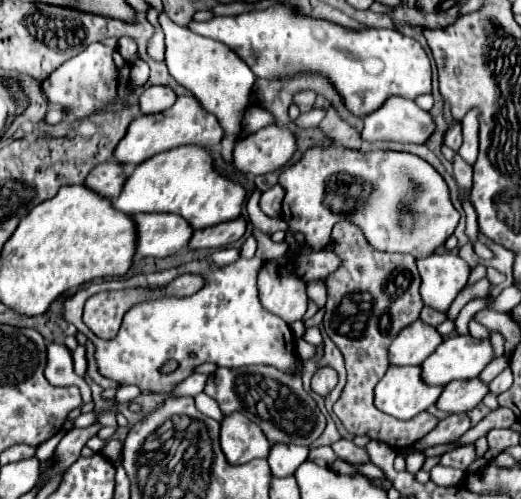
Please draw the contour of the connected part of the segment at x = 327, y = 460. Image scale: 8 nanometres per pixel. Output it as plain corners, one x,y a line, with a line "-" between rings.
316,447
316,449
310,449
310,457
308,461
320,465
320,467
332,467
332,463
336,461
336,453
332,451
332,447

